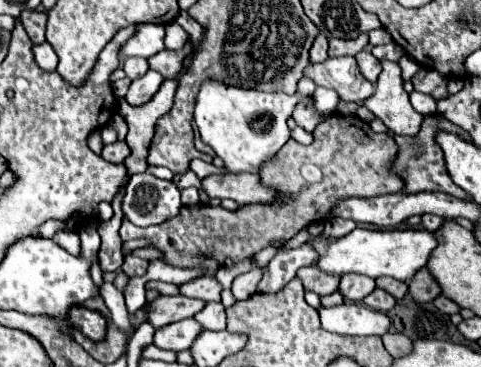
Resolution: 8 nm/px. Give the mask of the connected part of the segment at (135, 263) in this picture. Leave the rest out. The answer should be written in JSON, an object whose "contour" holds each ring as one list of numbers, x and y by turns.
{"contour":[[127,257,127,261,125,261,125,265,123,265,123,269,125,269,125,273,129,275,129,277,135,277,135,275,145,275,145,271,147,271,147,261,145,259,139,259,139,257]]}

